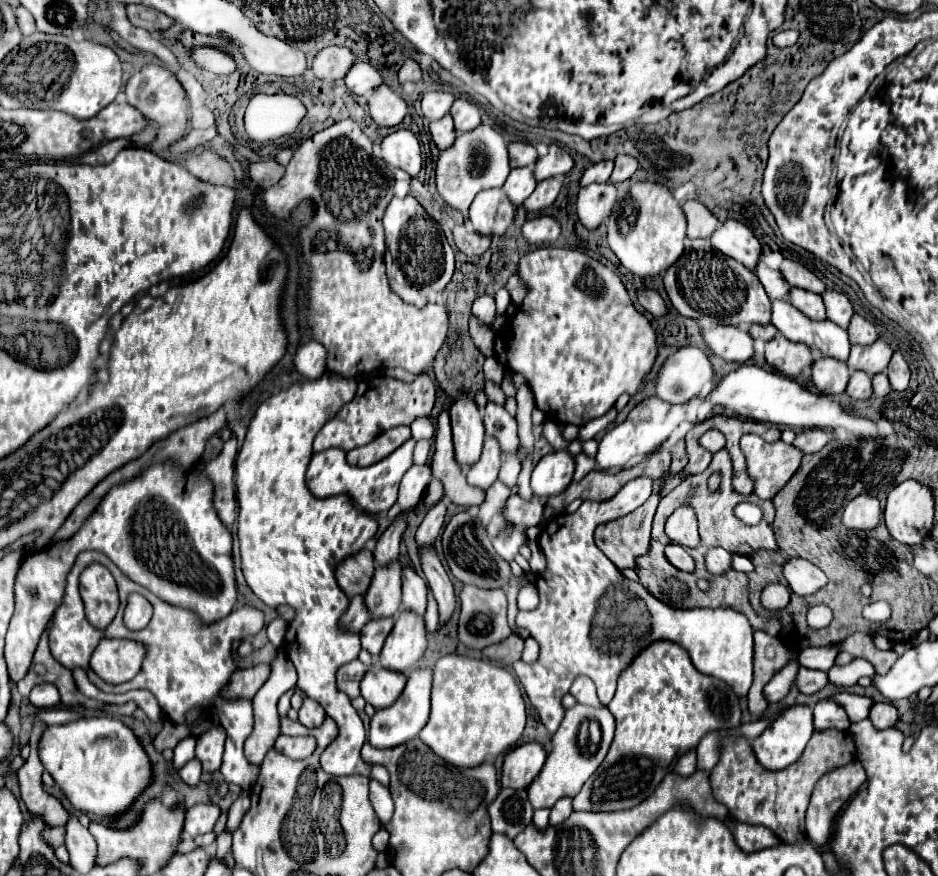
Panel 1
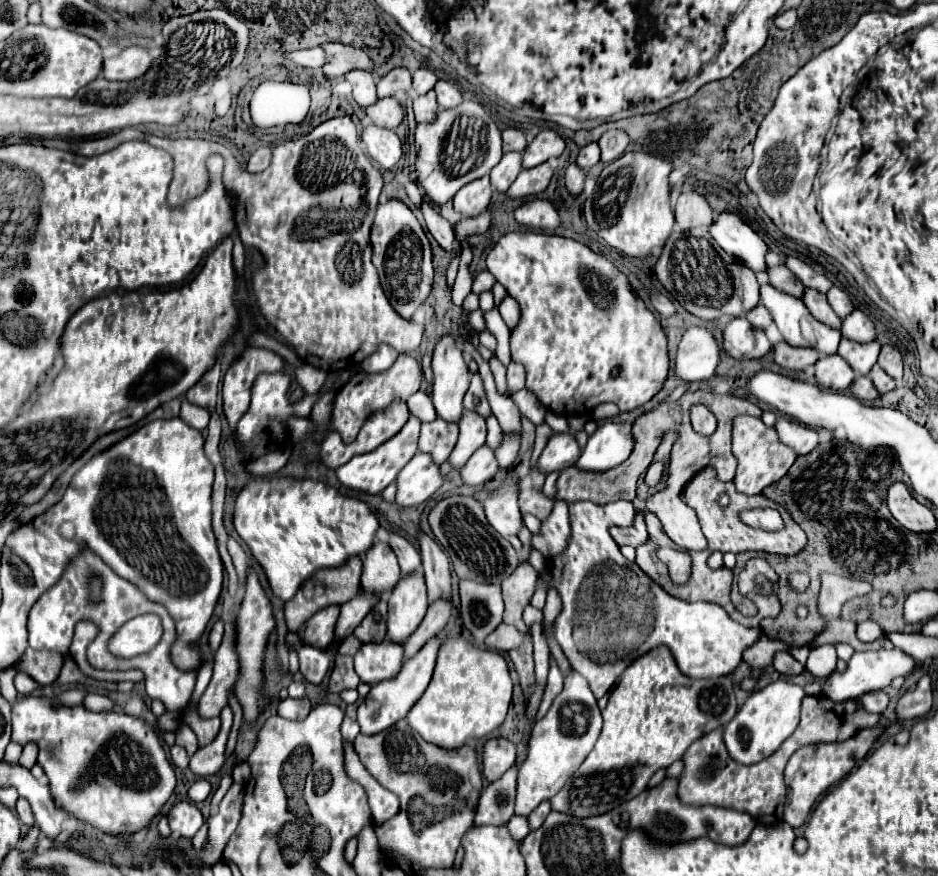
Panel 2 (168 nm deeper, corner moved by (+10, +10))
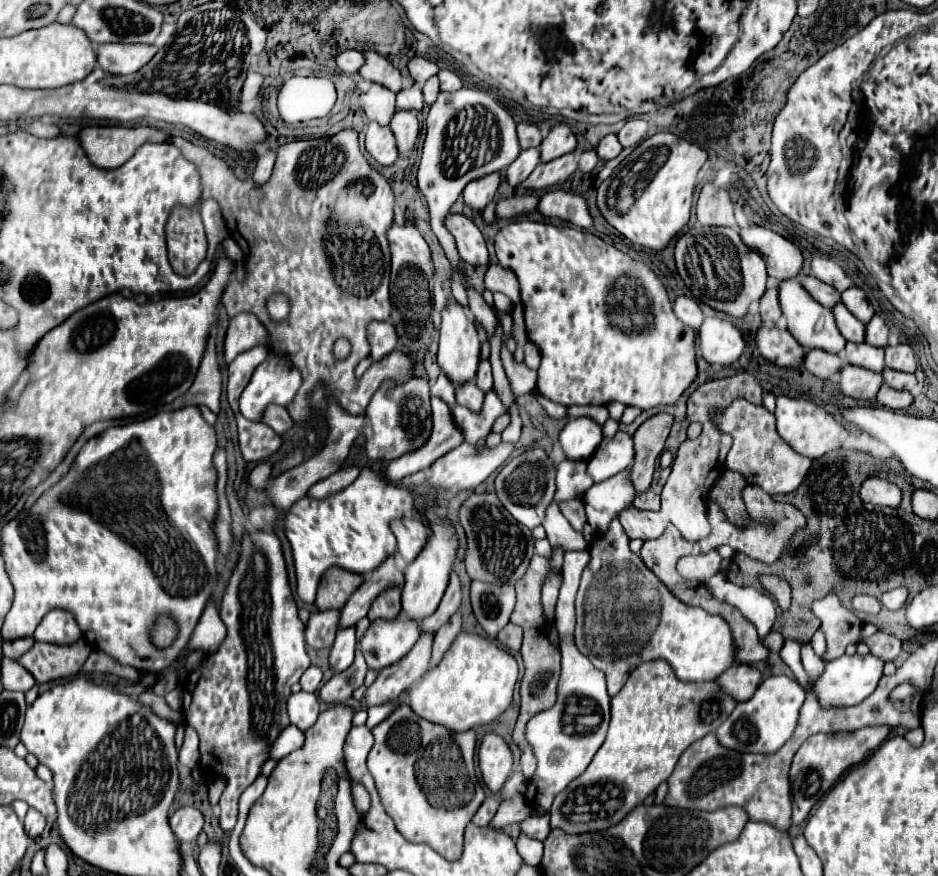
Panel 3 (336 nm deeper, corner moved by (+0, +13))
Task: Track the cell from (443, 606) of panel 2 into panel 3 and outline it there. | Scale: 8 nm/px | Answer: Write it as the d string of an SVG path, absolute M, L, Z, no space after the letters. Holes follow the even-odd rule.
M420 635L416 647L396 663L396 667L386 667L378 671L376 681L366 689L364 703L366 707L374 707L380 703L392 703L404 691L408 691L430 667L430 651L432 651L432 635Z

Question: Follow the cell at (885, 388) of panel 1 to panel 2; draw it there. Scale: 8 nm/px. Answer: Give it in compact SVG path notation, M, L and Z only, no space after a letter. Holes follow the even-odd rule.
M878 364L870 370L870 378L872 378L872 382L874 382L874 386L876 386L876 390L878 390L880 394L890 392L892 388L896 388L896 382L894 382Z

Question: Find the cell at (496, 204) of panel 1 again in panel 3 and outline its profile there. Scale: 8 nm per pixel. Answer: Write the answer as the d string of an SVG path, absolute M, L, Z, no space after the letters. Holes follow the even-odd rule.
M500 173L484 175L484 179L474 179L468 183L468 187L464 187L464 203L474 211L482 211L494 199L498 185Z

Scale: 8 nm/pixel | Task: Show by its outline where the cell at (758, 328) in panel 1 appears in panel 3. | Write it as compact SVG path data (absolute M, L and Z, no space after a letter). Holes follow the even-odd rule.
M768 287L760 299L760 315L766 325L772 325L780 319L782 309L778 303L778 287Z

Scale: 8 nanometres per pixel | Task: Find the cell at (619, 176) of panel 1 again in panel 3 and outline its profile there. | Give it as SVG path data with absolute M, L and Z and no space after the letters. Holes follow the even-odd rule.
M628 119L624 123L624 127L620 129L620 133L618 133L618 139L620 139L620 143L624 147L638 145L644 139L646 131L648 131L648 121L644 121L644 119Z

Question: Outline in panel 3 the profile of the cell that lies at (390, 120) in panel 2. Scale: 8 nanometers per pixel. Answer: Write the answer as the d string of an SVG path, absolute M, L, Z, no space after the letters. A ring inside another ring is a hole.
M402 109L396 111L396 115L390 123L390 129L398 143L398 159L408 161L408 157L418 141L418 135L420 135L420 121L418 121L416 113L402 111Z

